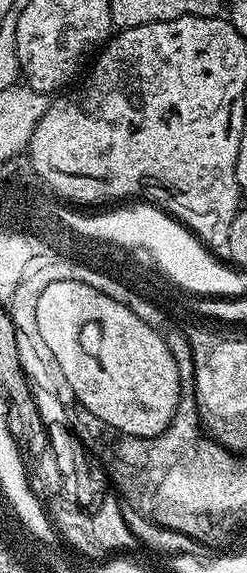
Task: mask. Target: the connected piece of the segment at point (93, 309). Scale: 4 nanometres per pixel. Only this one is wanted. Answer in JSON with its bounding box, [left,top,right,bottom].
[36,280,179,438]

